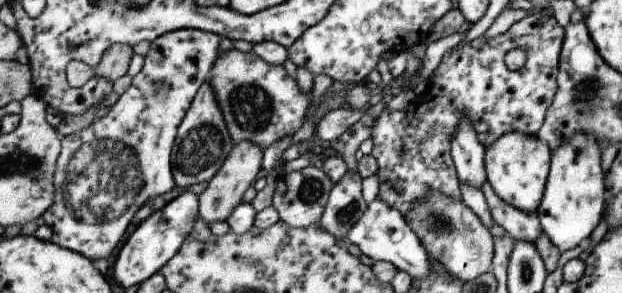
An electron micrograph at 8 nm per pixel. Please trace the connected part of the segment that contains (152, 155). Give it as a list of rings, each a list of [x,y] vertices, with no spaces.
[[[181,29],[155,39],[145,57],[144,67],[131,78],[130,87],[118,101],[101,113],[103,117],[74,135],[60,137],[61,152],[53,175],[53,204],[42,216],[52,232],[49,242],[92,262],[108,259],[122,244],[136,212],[150,198],[162,196],[177,186],[171,163],[177,131],[195,95],[210,76],[220,54],[220,40],[220,36],[199,29]]]

